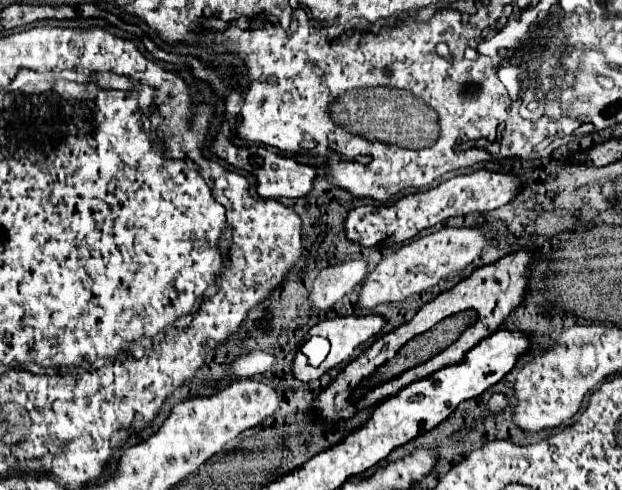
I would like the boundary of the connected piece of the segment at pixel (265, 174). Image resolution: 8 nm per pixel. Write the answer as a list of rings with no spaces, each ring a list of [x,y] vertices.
[[[227,120],[225,124],[221,124],[213,150],[221,160],[225,156],[225,160],[231,166],[253,174],[255,180],[257,180],[257,194],[261,198],[275,198],[275,200],[277,198],[301,198],[311,190],[313,180],[315,180],[315,168],[313,166],[299,164],[293,158],[283,158],[273,148],[267,148],[267,146],[243,146],[243,148],[235,146],[231,142],[231,136],[233,136],[231,126],[235,126],[235,120]]]

